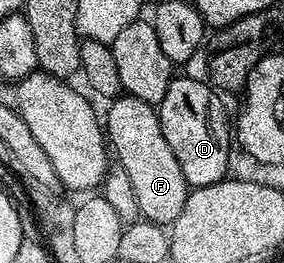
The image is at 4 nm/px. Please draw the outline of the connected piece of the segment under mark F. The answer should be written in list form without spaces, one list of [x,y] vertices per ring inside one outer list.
[[[119,95],[109,102],[110,110],[104,113],[104,132],[109,148],[118,156],[117,164],[128,175],[132,191],[136,191],[138,212],[143,218],[163,227],[173,225],[176,215],[184,211],[188,186],[164,131],[160,131],[155,106],[129,95]]]

